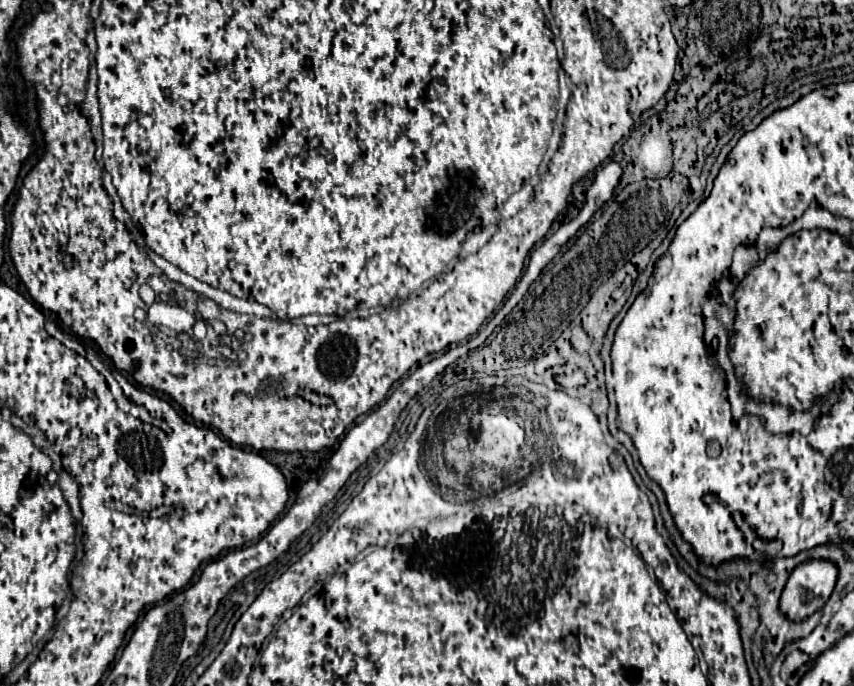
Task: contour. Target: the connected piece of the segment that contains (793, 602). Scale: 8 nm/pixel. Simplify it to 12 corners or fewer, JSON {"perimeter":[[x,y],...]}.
{"perimeter":[[828,561],[796,567],[780,597],[792,621],[828,601],[836,567]]}

